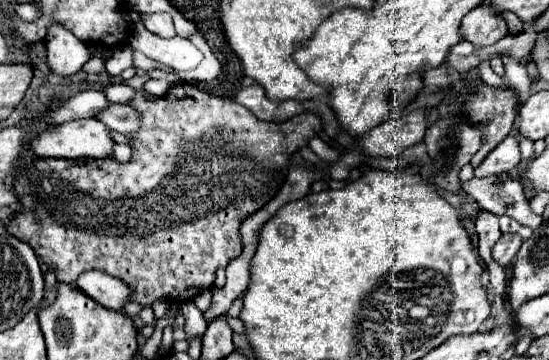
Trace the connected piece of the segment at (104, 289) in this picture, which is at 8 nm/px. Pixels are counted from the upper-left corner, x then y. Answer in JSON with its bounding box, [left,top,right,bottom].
[75,271,133,311]

